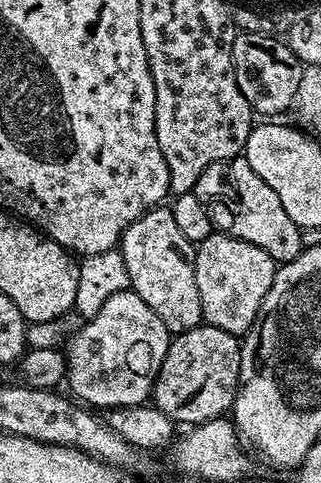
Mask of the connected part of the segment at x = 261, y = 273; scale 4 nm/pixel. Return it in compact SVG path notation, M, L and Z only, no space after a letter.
M212 233L194 251L195 276L204 320L233 336L246 335L259 316L265 293L269 293L275 281L275 260L265 253L265 249L257 249L257 245L249 245L249 241L230 233Z

